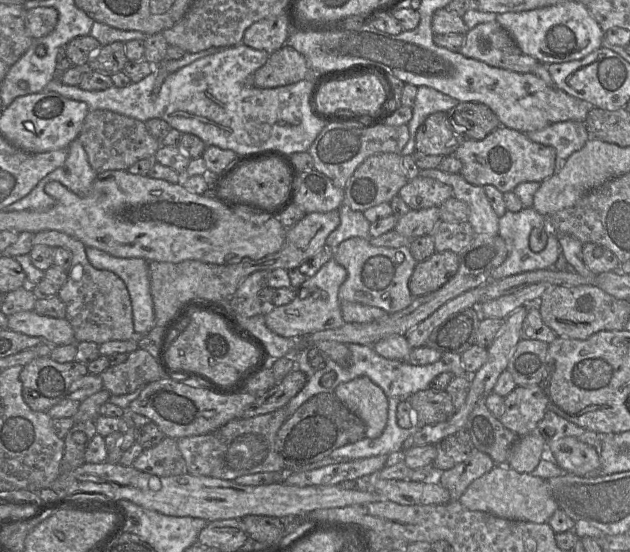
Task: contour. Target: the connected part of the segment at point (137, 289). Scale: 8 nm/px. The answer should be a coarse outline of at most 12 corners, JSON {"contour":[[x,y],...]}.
{"contour":[[85,248],[129,292],[135,336],[153,329],[149,262]]}

